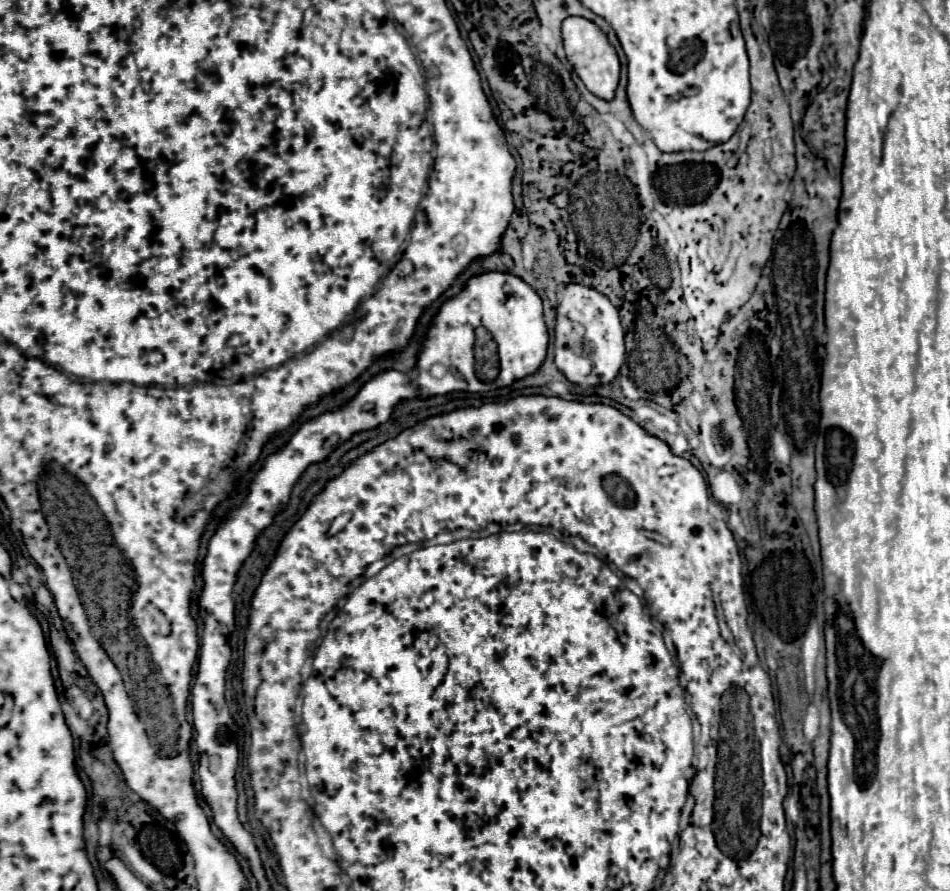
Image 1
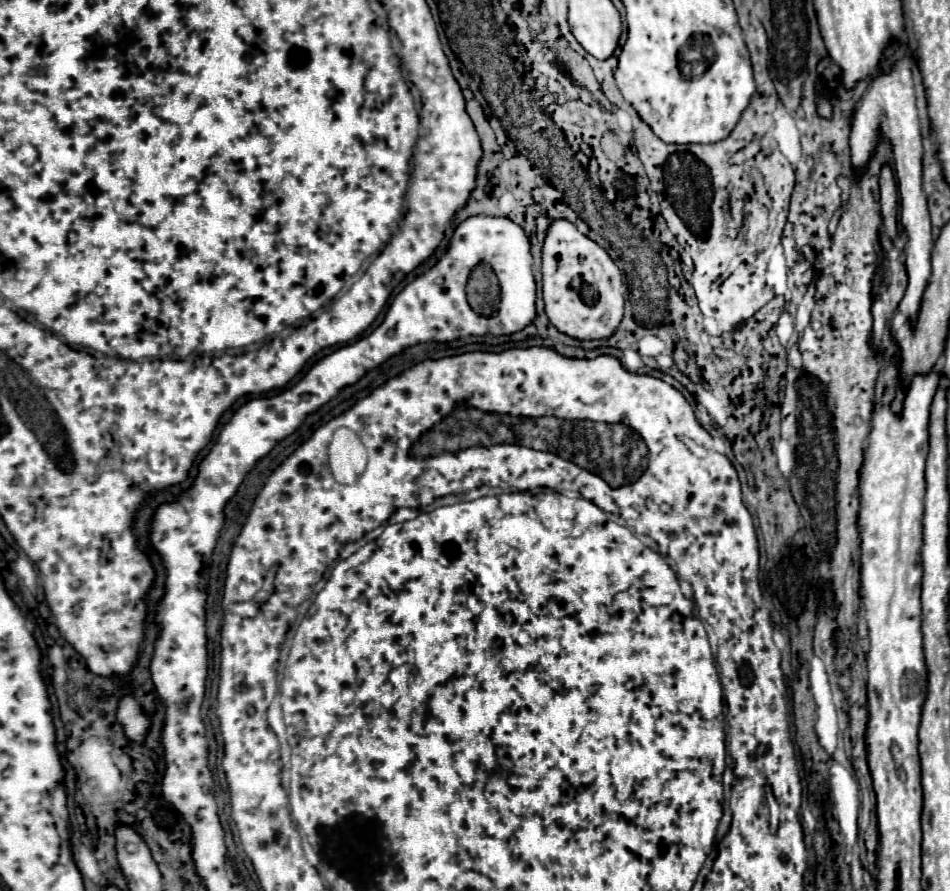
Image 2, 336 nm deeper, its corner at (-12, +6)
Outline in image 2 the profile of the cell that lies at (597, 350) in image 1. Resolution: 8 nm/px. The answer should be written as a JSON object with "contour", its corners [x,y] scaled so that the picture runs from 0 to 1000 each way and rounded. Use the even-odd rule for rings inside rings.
{"contour":[[[597,247],[578,254],[572,274],[572,337],[576,357],[588,373],[607,382],[643,379],[658,348],[654,319],[654,303],[628,272],[614,265]]]}

